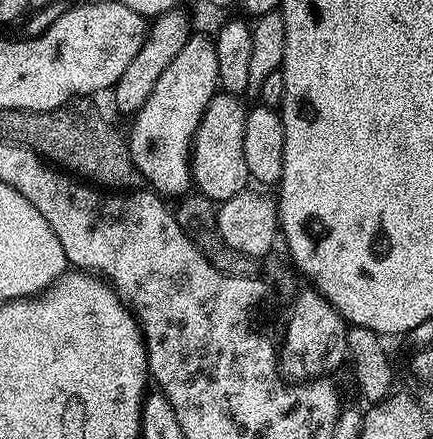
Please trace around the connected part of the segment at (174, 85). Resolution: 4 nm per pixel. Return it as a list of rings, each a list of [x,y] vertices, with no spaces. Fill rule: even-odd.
[[[192,34],[187,44],[183,45],[183,49],[179,51],[178,56],[171,61],[166,72],[159,77],[147,101],[133,117],[132,123],[134,123],[131,131],[127,133],[129,152],[132,153],[132,160],[135,161],[142,178],[152,190],[163,197],[169,199],[174,197],[175,199],[186,194],[192,188],[192,141],[207,105],[218,92],[220,86],[218,75],[216,42],[210,36],[208,38],[205,35]]]

